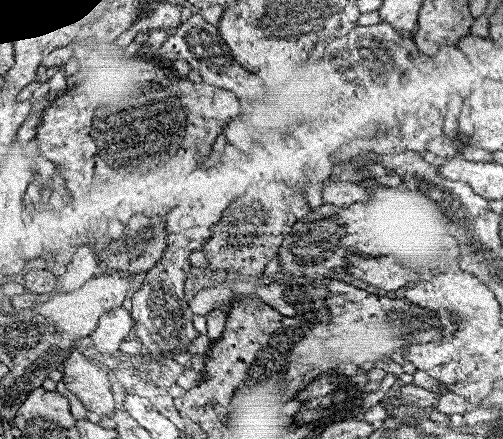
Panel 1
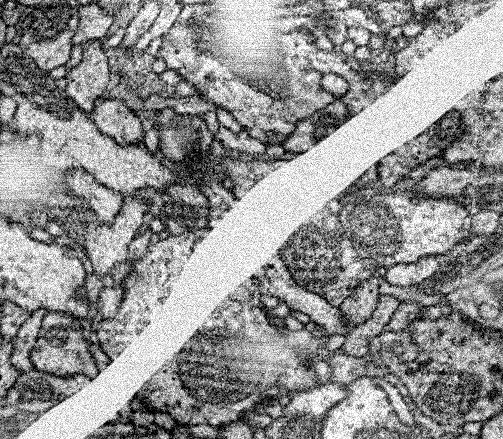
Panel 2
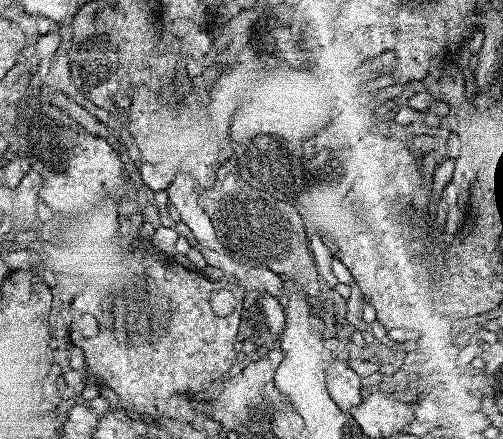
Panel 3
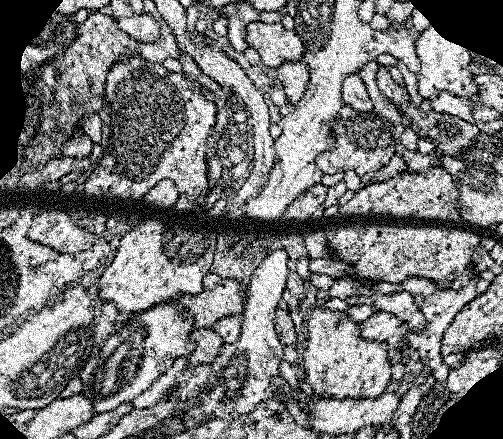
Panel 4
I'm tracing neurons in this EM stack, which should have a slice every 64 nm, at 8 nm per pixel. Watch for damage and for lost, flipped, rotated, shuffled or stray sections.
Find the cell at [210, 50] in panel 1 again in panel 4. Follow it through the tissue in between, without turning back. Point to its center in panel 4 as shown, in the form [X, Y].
[386, 326]

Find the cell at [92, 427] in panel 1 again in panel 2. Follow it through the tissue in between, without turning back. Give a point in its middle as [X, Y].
[92, 25]

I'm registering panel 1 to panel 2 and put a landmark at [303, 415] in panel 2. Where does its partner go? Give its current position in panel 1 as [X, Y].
[209, 64]

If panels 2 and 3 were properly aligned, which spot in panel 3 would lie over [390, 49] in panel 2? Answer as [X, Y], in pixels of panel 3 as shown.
[411, 89]

